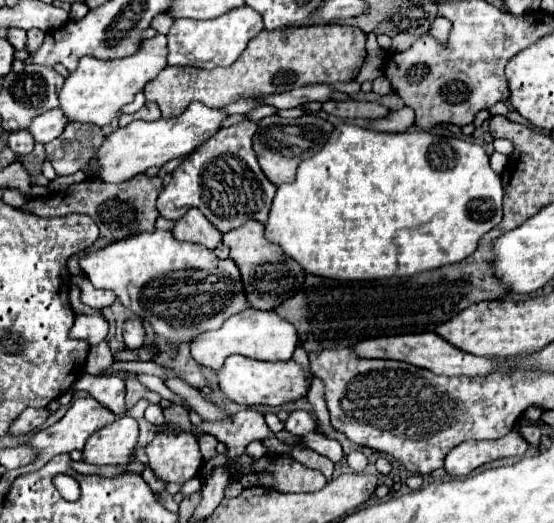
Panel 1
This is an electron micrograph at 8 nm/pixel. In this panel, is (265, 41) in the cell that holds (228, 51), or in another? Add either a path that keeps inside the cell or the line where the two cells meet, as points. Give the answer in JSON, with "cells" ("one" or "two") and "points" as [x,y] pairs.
{"cells":"two","points":[[223,67],[229,67],[229,65],[235,63],[241,56],[241,53],[247,48],[249,41],[263,31],[264,28]]}

